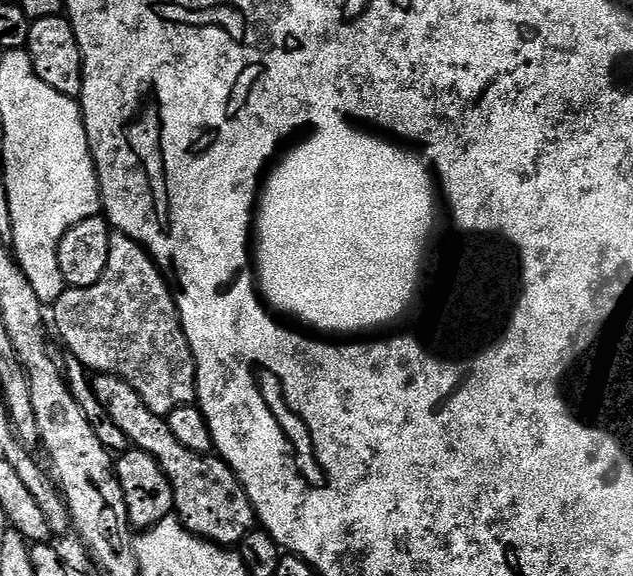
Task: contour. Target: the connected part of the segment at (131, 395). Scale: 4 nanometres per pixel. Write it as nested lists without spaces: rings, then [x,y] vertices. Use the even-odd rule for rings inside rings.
[[[95,374],[93,389],[101,408],[125,432],[125,436],[137,450],[144,450],[161,464],[169,484],[173,488],[174,513],[184,528],[206,542],[213,542],[224,548],[238,547],[245,536],[256,529],[255,509],[226,462],[218,456],[207,457],[195,454],[185,444],[177,444],[177,436],[169,428],[166,417],[154,412],[137,396],[135,389],[116,374]]]

